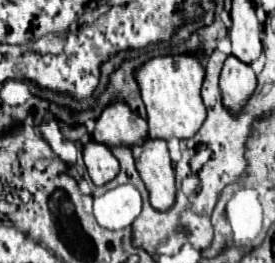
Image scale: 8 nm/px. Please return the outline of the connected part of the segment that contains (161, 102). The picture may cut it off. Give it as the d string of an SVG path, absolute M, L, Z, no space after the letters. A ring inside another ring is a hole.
M193 50L177 56L149 58L135 70L135 80L141 88L141 98L147 108L149 136L151 138L191 138L205 120L205 104L201 100L201 86L205 80L205 52Z

